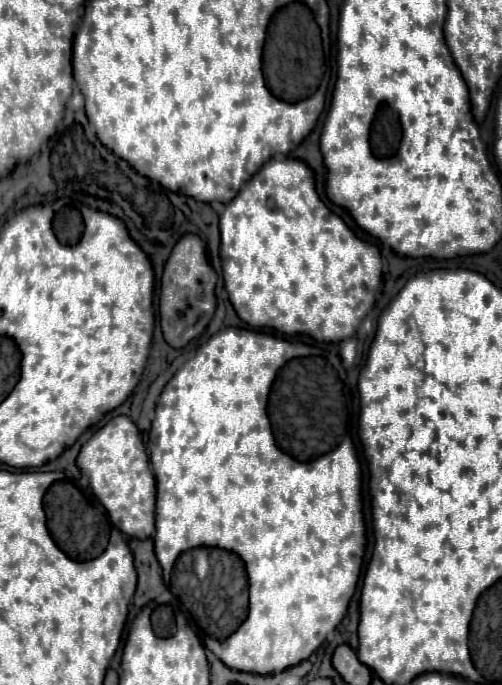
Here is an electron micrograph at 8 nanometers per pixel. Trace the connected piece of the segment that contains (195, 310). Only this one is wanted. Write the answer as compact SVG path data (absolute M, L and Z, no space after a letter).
M185 235L173 249L161 277L159 295L159 317L165 341L181 349L191 339L195 339L209 325L215 313L215 271L207 263L203 241L197 235Z

